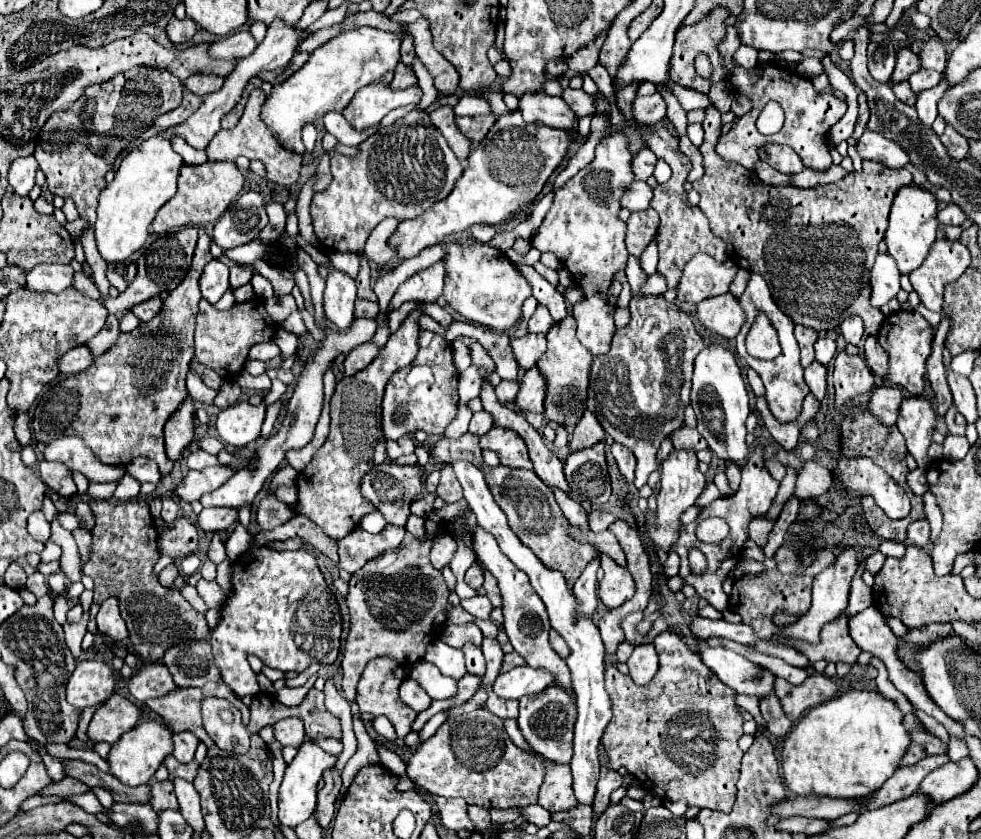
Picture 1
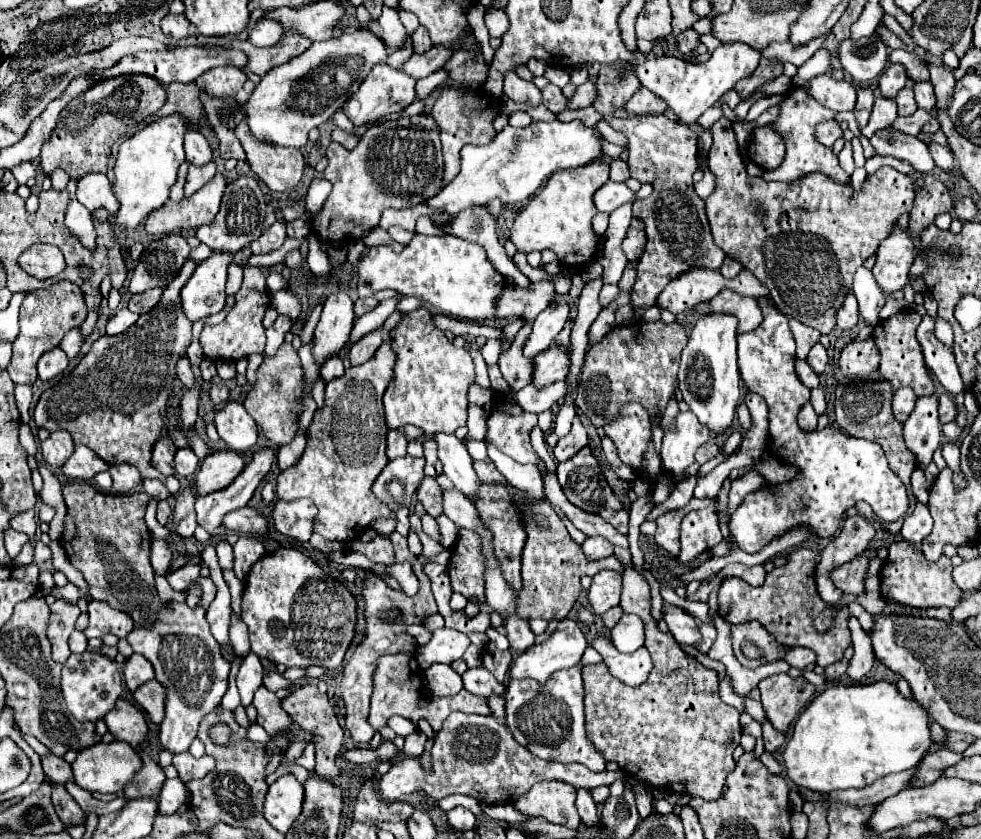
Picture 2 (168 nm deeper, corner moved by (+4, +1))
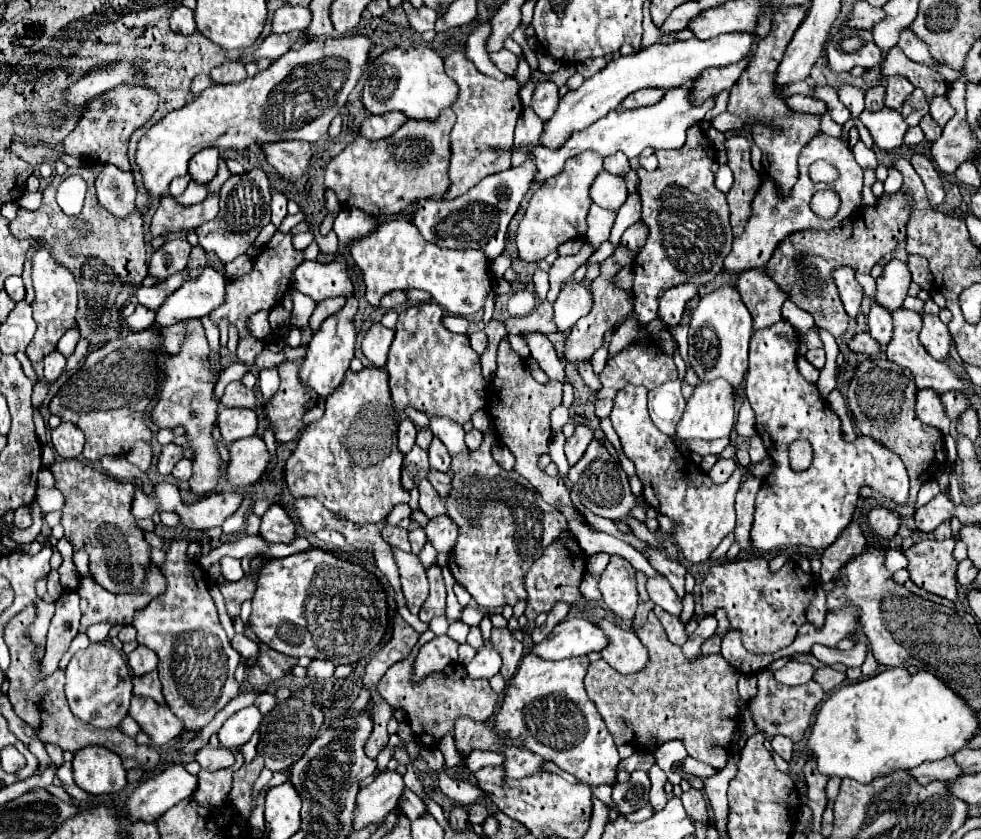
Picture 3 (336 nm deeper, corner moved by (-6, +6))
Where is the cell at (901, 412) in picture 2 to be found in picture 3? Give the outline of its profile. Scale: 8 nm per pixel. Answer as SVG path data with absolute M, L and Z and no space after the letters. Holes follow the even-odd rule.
M928 388L918 390L916 414L924 424L938 428L942 434L948 434L950 418L944 414L944 404L940 402L940 396L934 390L928 390Z

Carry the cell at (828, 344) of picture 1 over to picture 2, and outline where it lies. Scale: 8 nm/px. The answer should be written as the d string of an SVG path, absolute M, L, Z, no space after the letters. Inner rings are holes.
M816 343L816 345L810 349L806 361L810 363L810 367L812 367L818 375L822 375L824 369L826 369L826 363L828 363L828 355L826 355L824 345L822 345L822 343Z

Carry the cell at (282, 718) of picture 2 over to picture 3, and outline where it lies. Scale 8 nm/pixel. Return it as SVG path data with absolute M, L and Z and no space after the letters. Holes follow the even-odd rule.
M262 692L262 694L254 700L254 706L256 706L262 714L268 714L268 712L276 706L276 698L274 698L274 694L266 694L266 692Z

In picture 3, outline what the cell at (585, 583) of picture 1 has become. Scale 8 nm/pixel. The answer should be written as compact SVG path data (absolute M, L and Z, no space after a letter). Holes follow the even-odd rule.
M572 616L554 626L544 642L532 646L532 652L546 660L564 660L600 652L608 646L608 636L598 624L582 616Z

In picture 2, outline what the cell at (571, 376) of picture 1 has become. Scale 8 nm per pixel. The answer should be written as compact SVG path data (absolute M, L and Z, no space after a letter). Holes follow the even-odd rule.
M572 319L566 321L566 327L558 333L558 337L554 339L554 345L568 349L568 347L570 347L570 331L572 331Z

